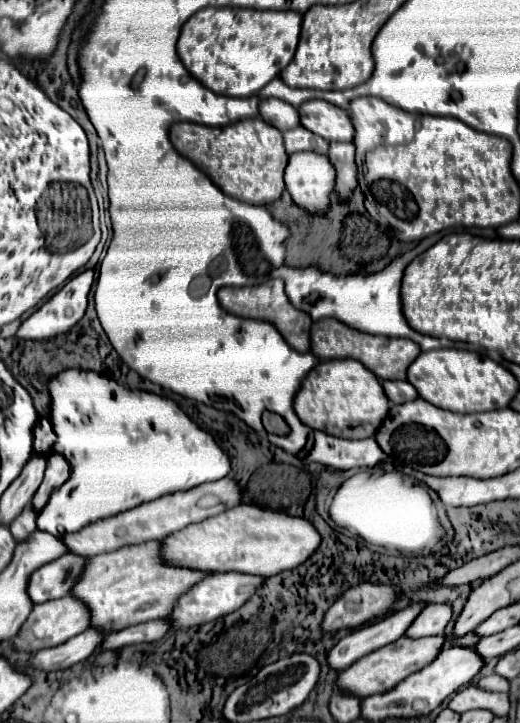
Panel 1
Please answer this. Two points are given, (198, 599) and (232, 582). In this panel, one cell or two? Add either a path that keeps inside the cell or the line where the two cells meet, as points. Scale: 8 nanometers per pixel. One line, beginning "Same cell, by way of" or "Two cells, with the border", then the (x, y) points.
Same cell, by way of (215, 597)

